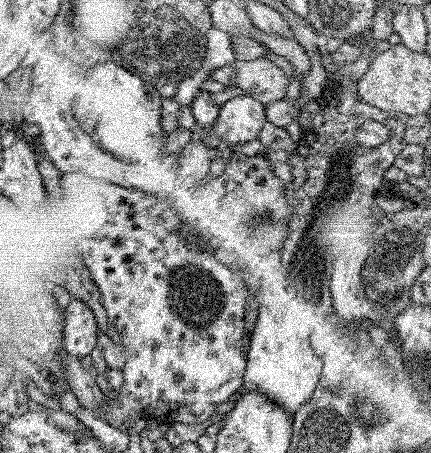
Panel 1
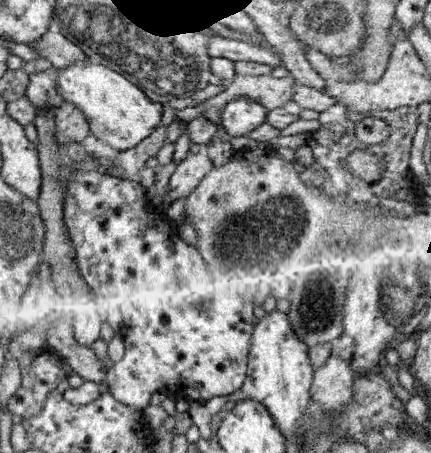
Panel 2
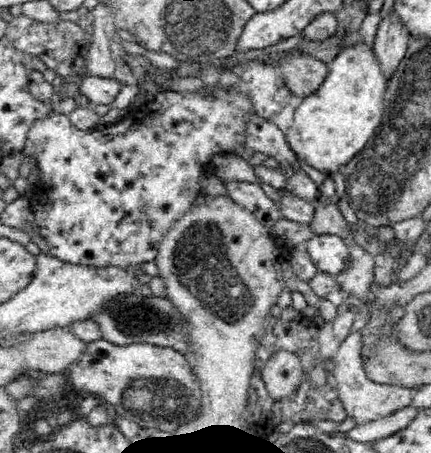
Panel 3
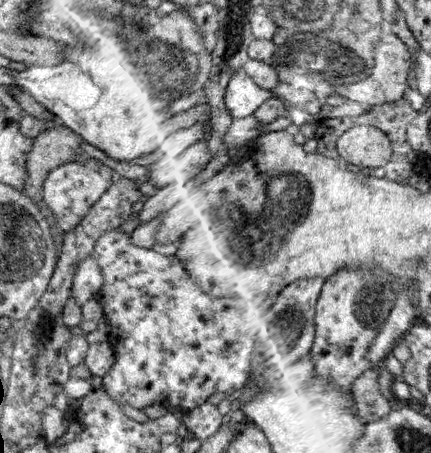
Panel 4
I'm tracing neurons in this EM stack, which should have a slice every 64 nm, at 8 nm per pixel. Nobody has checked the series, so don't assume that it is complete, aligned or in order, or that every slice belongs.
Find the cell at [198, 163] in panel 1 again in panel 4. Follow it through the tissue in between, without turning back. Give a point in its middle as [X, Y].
[181, 217]

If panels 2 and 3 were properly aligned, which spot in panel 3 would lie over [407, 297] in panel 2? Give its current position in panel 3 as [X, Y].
[155, 405]

